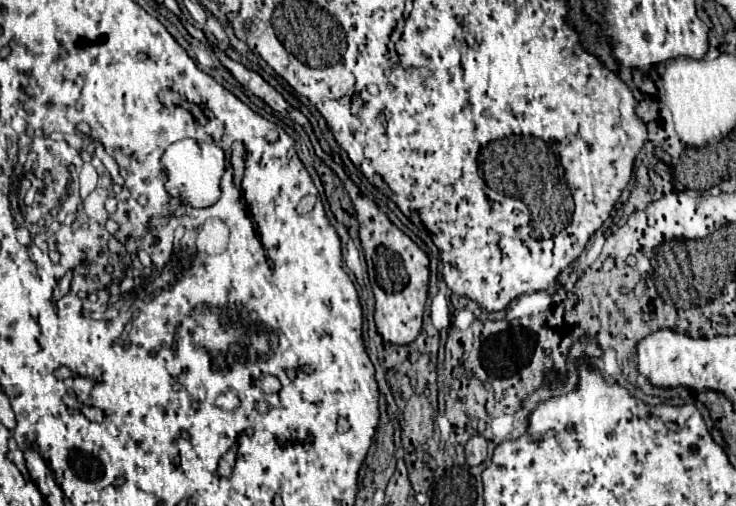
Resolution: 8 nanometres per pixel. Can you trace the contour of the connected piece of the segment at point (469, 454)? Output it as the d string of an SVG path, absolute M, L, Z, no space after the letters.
M476 434L466 444L466 460L470 466L478 466L486 460L486 438Z

